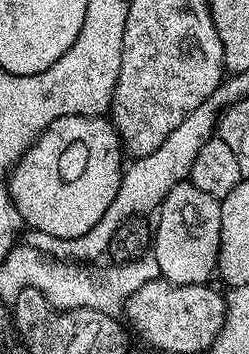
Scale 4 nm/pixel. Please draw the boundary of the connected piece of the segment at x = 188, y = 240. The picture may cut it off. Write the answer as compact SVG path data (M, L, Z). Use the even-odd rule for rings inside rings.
M184 180L164 199L162 208L157 210L158 225L152 229L152 251L156 255L156 263L160 263L162 277L173 285L204 285L215 276L218 268L218 252L220 251L220 201L208 195L208 191L200 191L200 187Z

